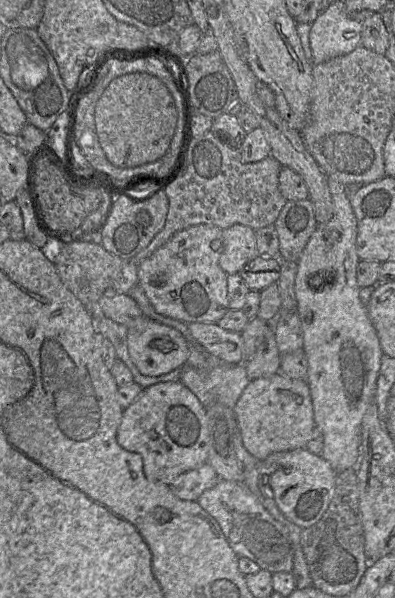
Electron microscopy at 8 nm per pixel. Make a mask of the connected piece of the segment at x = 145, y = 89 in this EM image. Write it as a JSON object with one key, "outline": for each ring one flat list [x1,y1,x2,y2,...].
{"outline":[[133,72,113,79,98,99,94,120,100,145,117,167,153,162,168,150,177,125,177,110,168,88,157,77]]}

